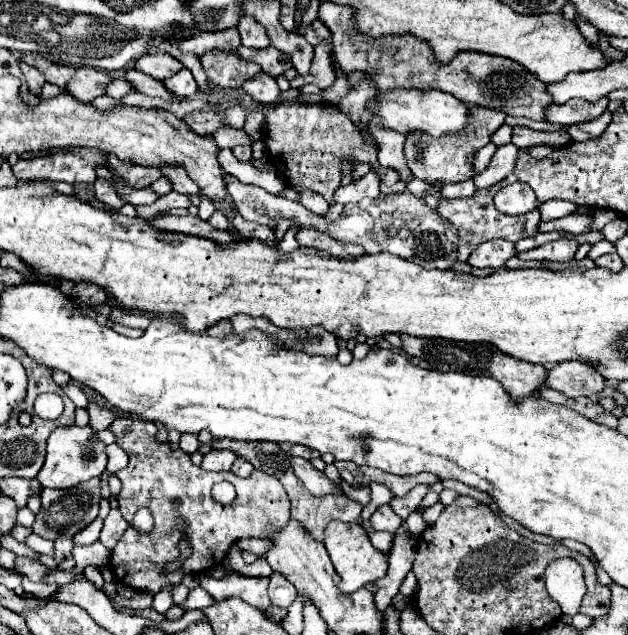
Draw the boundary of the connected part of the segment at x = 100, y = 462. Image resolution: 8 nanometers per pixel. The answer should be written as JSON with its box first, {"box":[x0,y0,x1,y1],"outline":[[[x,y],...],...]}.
{"box":[37,426,107,488],"outline":[[[71,426],[71,428],[57,428],[47,440],[47,456],[45,464],[37,476],[43,488],[73,488],[81,482],[87,482],[101,472],[105,472],[107,454],[105,444],[93,438],[93,430]]]}

